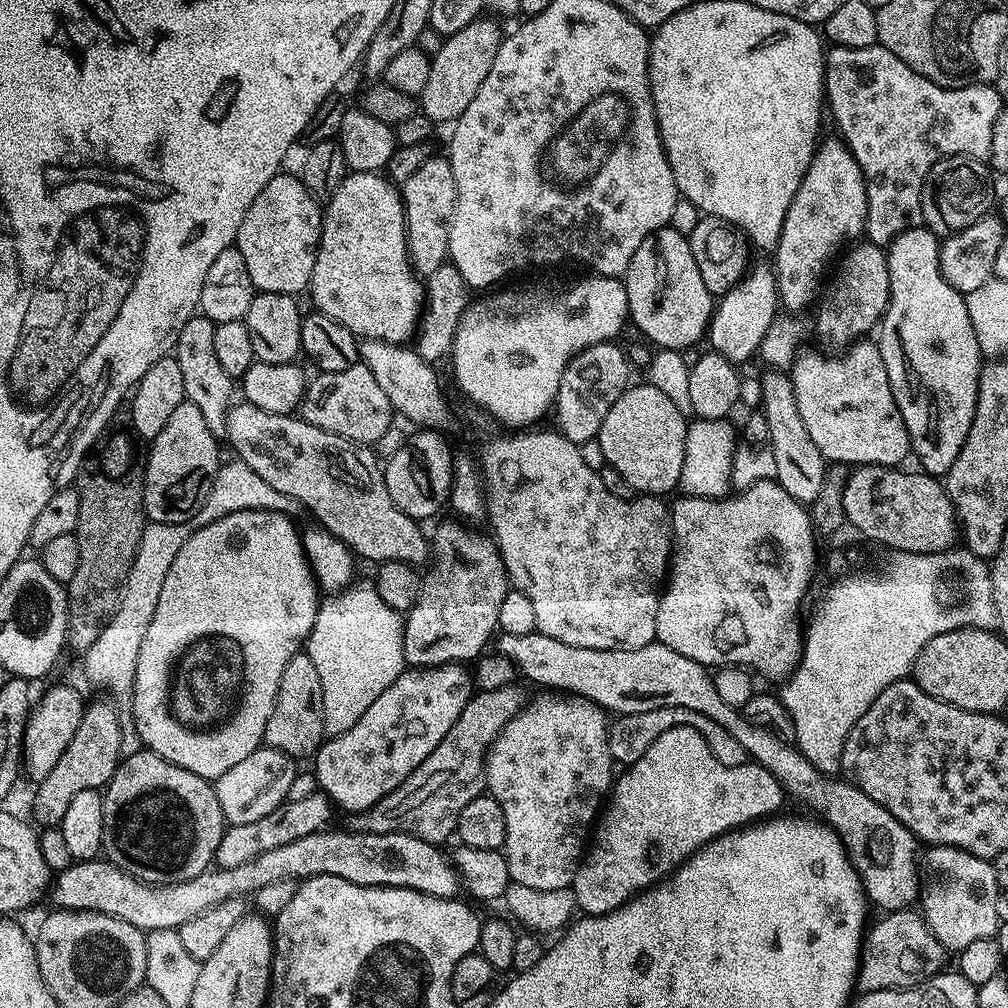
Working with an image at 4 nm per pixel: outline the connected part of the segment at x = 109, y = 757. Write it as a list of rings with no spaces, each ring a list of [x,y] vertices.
[[[100,700],[89,703],[78,722],[78,730],[74,730],[74,738],[70,738],[70,746],[66,746],[62,758],[58,758],[58,766],[35,785],[35,819],[40,819],[44,826],[59,825],[70,801],[79,792],[103,789],[122,759],[125,735],[125,729],[120,729],[120,716],[114,705],[103,704]]]

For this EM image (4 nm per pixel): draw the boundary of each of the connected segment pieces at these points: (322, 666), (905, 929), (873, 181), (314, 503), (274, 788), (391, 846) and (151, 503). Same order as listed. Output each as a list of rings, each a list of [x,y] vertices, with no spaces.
[[[351,587],[343,594],[328,598],[316,609],[316,620],[306,641],[308,657],[318,669],[318,678],[322,682],[322,710],[324,711],[324,731],[329,737],[342,734],[370,710],[374,698],[386,690],[400,673],[405,671],[404,630],[401,617],[382,602],[375,587]]]
[[[889,911],[881,916],[881,920],[872,929],[867,929],[862,944],[854,983],[855,991],[860,994],[884,989],[913,988],[937,967],[935,964],[942,955],[939,942],[926,926],[919,911]]]
[[[879,43],[872,44],[868,48],[838,48],[829,47],[826,52],[824,62],[824,90],[826,93],[826,104],[830,109],[832,107],[832,116],[836,119],[836,124],[840,127],[843,143],[847,144],[851,150],[852,156],[856,159],[860,167],[860,173],[864,176],[864,185],[868,195],[868,222],[866,225],[866,236],[873,244],[888,246],[901,236],[902,233],[911,228],[918,228],[924,224],[924,215],[922,214],[922,193],[924,192],[924,182],[927,180],[930,170],[939,162],[948,156],[973,156],[975,160],[987,161],[992,155],[992,139],[994,138],[994,128],[1000,118],[1002,105],[1000,105],[1000,96],[992,89],[993,85],[988,82],[968,82],[963,86],[945,86],[936,84],[930,78],[918,74],[906,62],[902,62],[890,50],[880,47]]]
[[[247,402],[233,403],[228,411],[227,439],[232,439],[235,455],[263,478],[270,482],[274,490],[289,496],[297,505],[305,504],[319,523],[331,532],[337,540],[343,542],[357,557],[364,560],[376,560],[377,565],[397,560],[402,564],[417,566],[424,564],[430,556],[430,540],[424,537],[424,532],[417,521],[412,520],[402,510],[393,506],[390,494],[386,490],[384,469],[381,461],[376,461],[373,449],[352,443],[351,440],[330,434],[313,424],[307,424],[296,414],[283,412],[266,412],[258,410]]]
[[[261,746],[226,774],[220,775],[214,782],[214,787],[225,821],[229,825],[254,822],[281,807],[287,801],[290,785],[296,777],[296,764],[297,761],[291,754],[278,748]]]
[[[350,830],[347,836],[340,836],[340,873],[336,876],[358,886],[409,888],[443,900],[454,900],[461,895],[462,877],[455,863],[440,851],[429,840],[408,832]]]
[[[179,404],[166,426],[150,441],[148,461],[144,464],[142,499],[144,515],[153,524],[181,524],[192,520],[206,502],[206,494],[222,463],[218,438],[206,426],[198,406]]]

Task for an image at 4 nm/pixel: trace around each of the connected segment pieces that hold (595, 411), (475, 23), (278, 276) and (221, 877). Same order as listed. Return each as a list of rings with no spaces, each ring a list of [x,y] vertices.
[[[616,342],[592,344],[589,348],[583,348],[569,359],[560,378],[560,389],[554,401],[554,412],[560,415],[559,431],[571,444],[584,446],[587,440],[595,441],[600,435],[600,427],[614,402],[629,387],[628,380],[628,356],[619,348]]]
[[[477,18],[471,20],[462,30],[447,37],[444,44],[431,57],[428,66],[426,86],[418,93],[418,108],[423,115],[437,125],[454,122],[470,106],[474,94],[478,94],[478,86],[486,82],[486,74],[490,74],[490,66],[494,66],[494,58],[498,54],[505,33],[500,32],[500,24],[496,20]]]
[[[278,174],[266,182],[266,190],[254,198],[242,226],[238,226],[235,247],[250,270],[256,292],[273,292],[296,296],[312,283],[316,247],[320,245],[322,208],[317,197],[308,193],[299,175]]]
[[[99,859],[71,863],[57,873],[55,880],[52,887],[54,886],[54,900],[57,903],[55,905],[59,909],[110,914],[111,917],[122,918],[124,922],[130,922],[131,925],[143,932],[154,929],[179,929],[186,921],[203,915],[205,913],[203,911],[210,906],[222,903],[229,894],[232,894],[233,889],[233,879],[229,876],[229,873],[218,868],[209,868],[198,878],[187,880],[185,883],[151,886],[140,883],[115,865]]]

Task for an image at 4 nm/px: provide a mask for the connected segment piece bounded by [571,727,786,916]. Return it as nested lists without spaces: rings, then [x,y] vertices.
[[[690,727],[668,730],[638,762],[627,765],[621,772],[624,773],[621,776],[619,773],[611,789],[610,799],[595,825],[586,855],[572,880],[571,889],[576,896],[577,909],[584,916],[606,916],[617,908],[623,908],[637,894],[671,877],[705,846],[733,830],[743,829],[748,826],[743,824],[751,820],[763,821],[763,816],[778,811],[786,801],[784,789],[767,768],[755,762],[722,766],[700,732]]]

